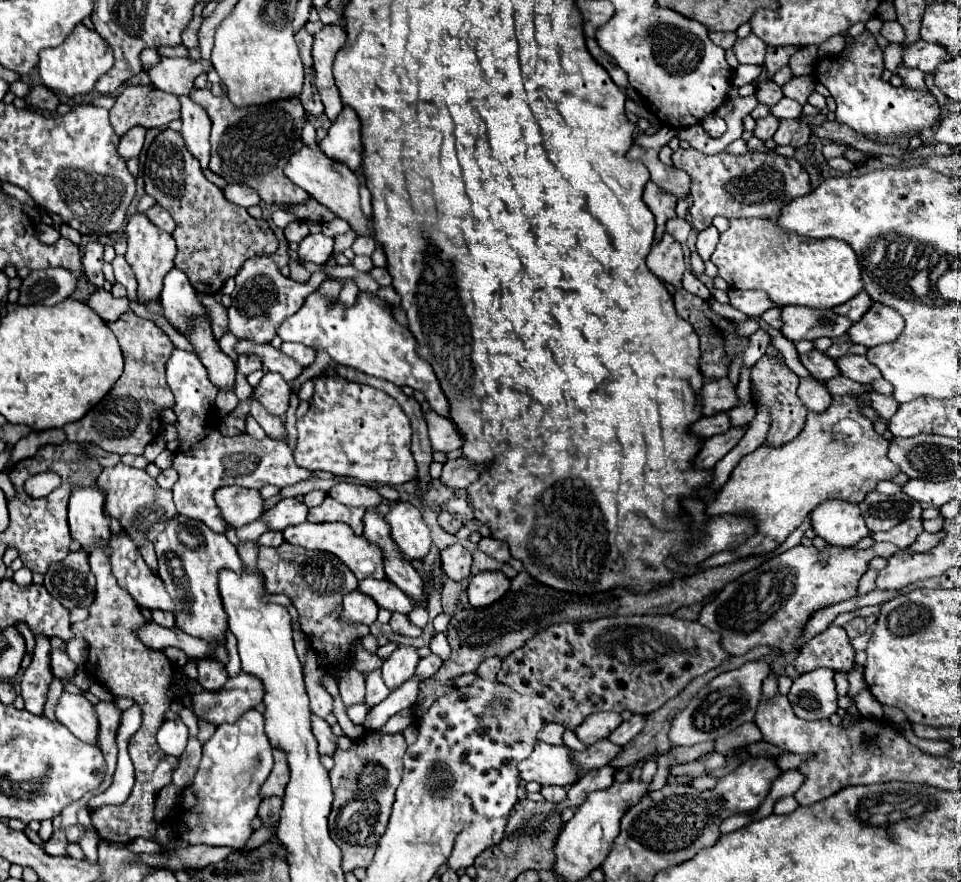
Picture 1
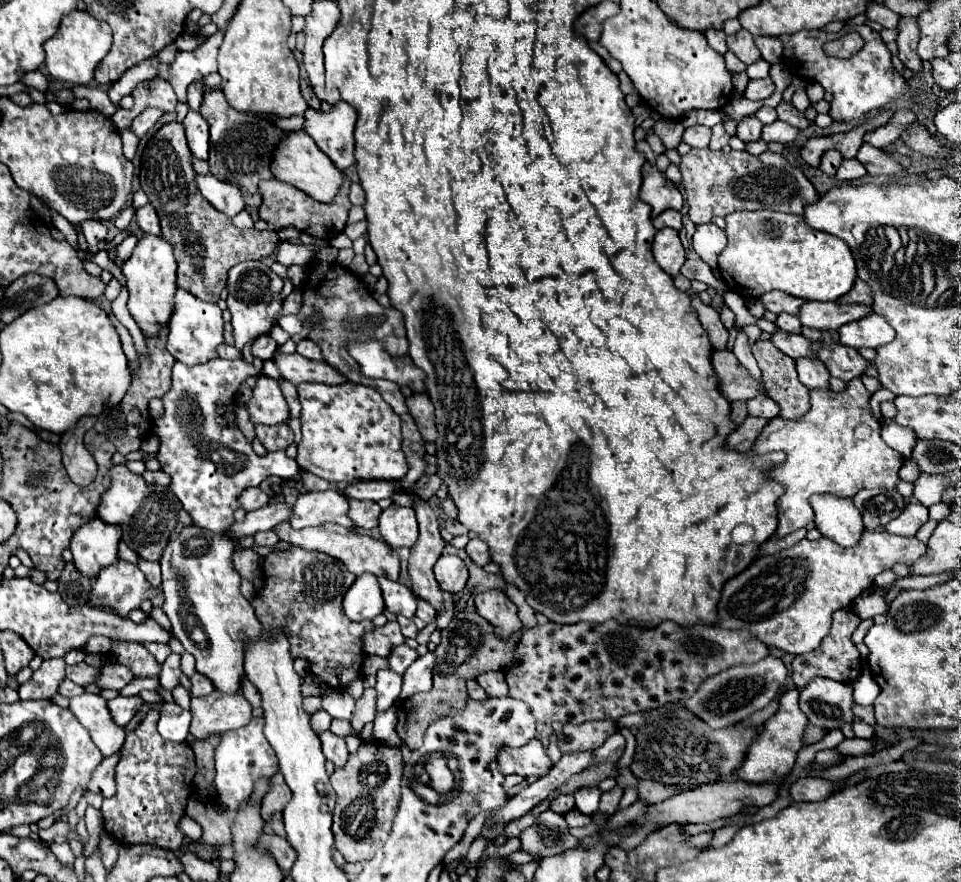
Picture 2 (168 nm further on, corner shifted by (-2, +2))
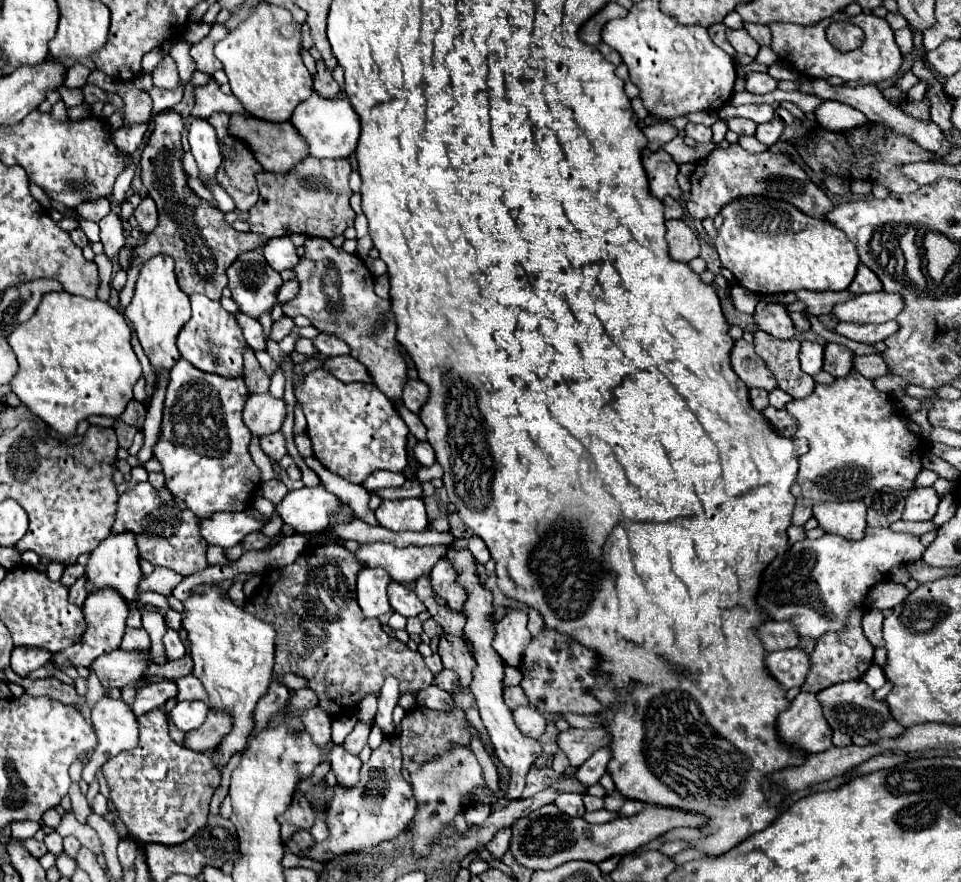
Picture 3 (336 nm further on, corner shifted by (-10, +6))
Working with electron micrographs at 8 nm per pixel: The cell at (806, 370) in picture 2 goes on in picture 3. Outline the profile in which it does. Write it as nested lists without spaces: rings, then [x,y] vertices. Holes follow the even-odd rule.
[[[802,342],[800,344],[800,364],[802,364],[802,370],[810,376],[814,376],[816,372],[822,370],[822,362],[824,362],[824,346],[818,344],[818,342]]]

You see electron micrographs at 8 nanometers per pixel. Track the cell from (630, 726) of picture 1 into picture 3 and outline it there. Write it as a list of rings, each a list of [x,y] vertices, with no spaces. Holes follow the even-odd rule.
[[[608,748],[604,750],[598,750],[596,754],[592,754],[592,758],[588,758],[574,774],[574,778],[582,784],[582,786],[592,786],[600,780],[600,776],[606,772],[606,764],[610,762],[610,756],[608,756]]]

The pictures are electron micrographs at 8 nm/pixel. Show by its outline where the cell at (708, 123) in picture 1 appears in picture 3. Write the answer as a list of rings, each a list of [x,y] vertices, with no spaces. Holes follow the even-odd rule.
[[[686,124],[686,134],[690,138],[694,138],[698,144],[704,144],[704,142],[710,142],[712,140],[712,130],[704,124]]]

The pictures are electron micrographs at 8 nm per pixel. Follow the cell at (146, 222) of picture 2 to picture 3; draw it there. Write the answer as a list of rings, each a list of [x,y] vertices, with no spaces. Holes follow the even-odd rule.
[[[150,196],[142,198],[142,202],[134,208],[134,218],[136,218],[136,222],[140,224],[140,228],[144,232],[152,232],[156,228],[158,212],[156,212],[156,204],[152,202]]]

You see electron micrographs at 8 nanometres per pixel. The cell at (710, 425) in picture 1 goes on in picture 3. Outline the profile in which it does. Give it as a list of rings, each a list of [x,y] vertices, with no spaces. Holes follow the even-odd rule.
[[[752,388],[750,390],[750,400],[752,400],[752,406],[756,410],[764,410],[768,406],[768,392],[760,390],[760,388]]]

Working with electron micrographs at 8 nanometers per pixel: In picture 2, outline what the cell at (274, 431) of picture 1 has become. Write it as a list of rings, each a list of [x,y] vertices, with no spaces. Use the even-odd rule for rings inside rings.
[[[286,422],[274,426],[256,424],[256,436],[266,446],[266,450],[286,450],[294,442],[294,432]]]

